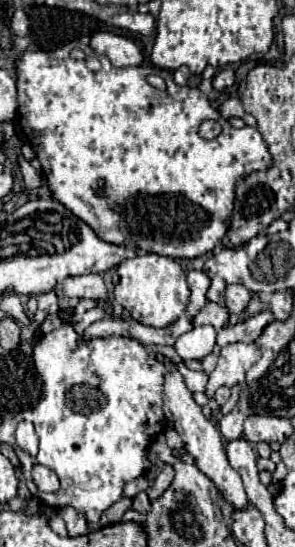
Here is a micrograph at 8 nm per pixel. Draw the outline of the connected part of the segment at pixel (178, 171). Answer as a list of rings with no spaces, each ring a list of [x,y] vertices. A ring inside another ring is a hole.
[[[71,41],[47,53],[25,51],[17,61],[19,123],[41,161],[45,185],[57,201],[109,243],[125,239],[127,245],[137,251],[153,251],[167,257],[199,257],[211,251],[227,233],[235,181],[251,171],[269,167],[271,157],[263,137],[255,127],[233,129],[199,89],[179,87],[171,71],[143,65],[117,69],[101,55],[101,71],[93,73],[87,69],[85,59],[71,57],[75,47],[79,47],[85,57],[95,57],[89,45]],[[151,73],[165,79],[165,91],[147,83]],[[207,119],[219,119],[223,127],[213,141],[197,135],[199,125]]]

